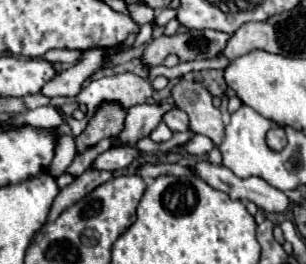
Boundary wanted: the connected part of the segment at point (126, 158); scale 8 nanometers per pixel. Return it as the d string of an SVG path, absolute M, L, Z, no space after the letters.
M118 146L118 148L110 148L108 152L100 154L90 168L94 170L110 170L110 172L116 172L116 170L122 170L126 168L136 156L140 156L140 152L136 148L130 148L130 146Z

